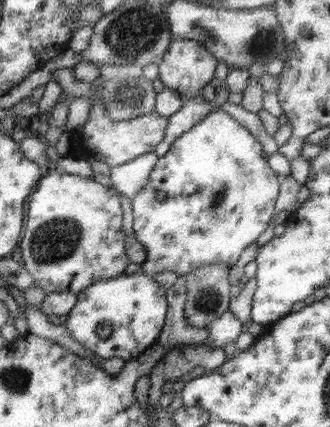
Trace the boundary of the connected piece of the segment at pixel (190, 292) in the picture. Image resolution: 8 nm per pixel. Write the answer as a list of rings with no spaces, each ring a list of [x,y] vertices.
[[[210,265],[182,277],[187,287],[184,316],[192,326],[204,328],[228,310],[230,270],[230,266]]]

